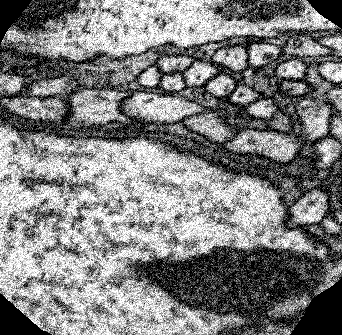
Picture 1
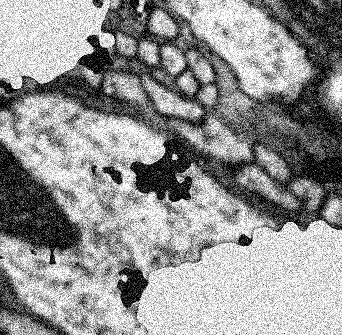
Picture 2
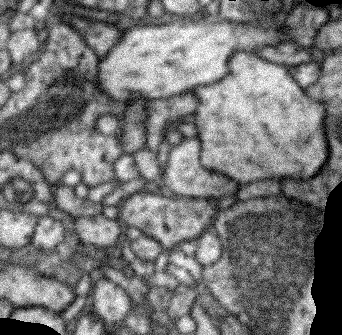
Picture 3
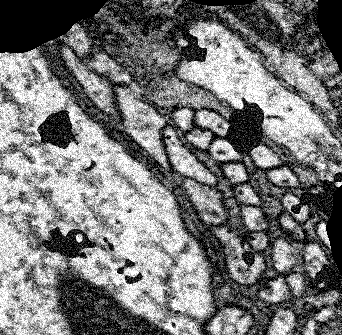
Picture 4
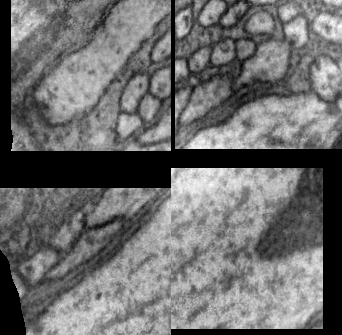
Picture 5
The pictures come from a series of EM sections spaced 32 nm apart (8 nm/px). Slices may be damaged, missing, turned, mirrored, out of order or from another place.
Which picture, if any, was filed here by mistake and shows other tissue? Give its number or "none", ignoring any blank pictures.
3

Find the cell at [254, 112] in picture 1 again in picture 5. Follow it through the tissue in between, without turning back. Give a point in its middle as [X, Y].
[223, 53]

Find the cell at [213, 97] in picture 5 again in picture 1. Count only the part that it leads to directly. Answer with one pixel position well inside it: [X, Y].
[208, 125]

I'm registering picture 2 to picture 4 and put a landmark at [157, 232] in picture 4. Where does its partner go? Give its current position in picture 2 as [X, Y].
[99, 135]

